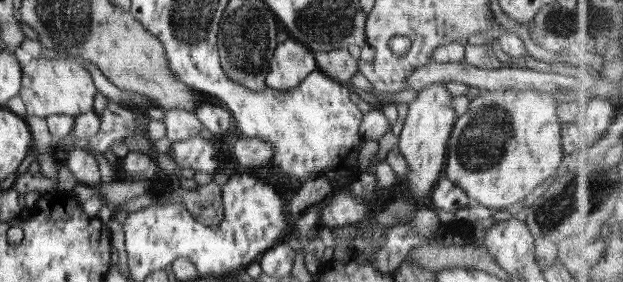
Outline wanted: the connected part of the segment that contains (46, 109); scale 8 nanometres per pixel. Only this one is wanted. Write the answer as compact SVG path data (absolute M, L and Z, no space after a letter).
M77 58L31 59L21 71L23 71L23 80L19 95L27 108L25 116L46 119L47 116L52 115L68 115L74 118L94 111L94 99L98 90L93 83L91 73Z

